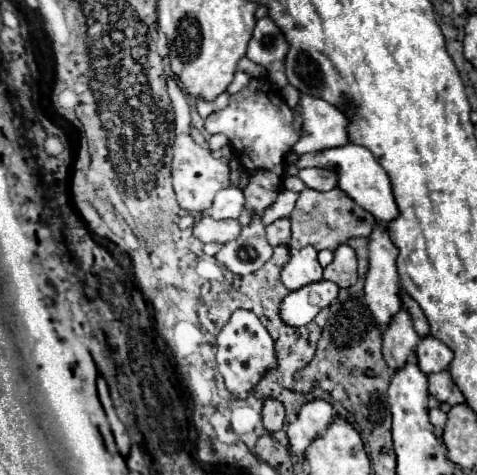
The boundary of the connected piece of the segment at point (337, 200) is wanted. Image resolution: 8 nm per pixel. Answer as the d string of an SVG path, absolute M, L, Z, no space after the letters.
M304 189L302 193L298 193L298 201L290 215L290 221L292 221L292 239L288 243L290 253L296 253L306 245L312 245L316 251L322 251L322 249L334 251L338 245L346 243L350 237L368 237L376 223L372 213L360 209L340 189L332 189L326 193Z

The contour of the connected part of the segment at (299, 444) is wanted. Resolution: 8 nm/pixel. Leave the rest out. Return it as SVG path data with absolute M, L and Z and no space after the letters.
M316 399L304 403L300 415L288 425L288 441L294 455L302 457L306 447L320 435L334 419L334 409L330 403Z

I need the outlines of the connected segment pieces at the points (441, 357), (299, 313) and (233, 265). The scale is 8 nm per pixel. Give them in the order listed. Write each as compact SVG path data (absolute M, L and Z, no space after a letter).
M428 335L428 337L422 337L422 341L418 343L416 359L422 373L438 373L448 369L452 361L452 351L442 341Z
M314 281L304 289L290 291L278 305L280 319L288 327L302 327L310 323L320 309L328 307L338 295L338 285L332 281Z
M250 213L252 221L242 229L240 237L222 245L222 249L214 255L228 271L238 275L248 275L258 271L270 257L272 247L266 241L266 231L262 217Z

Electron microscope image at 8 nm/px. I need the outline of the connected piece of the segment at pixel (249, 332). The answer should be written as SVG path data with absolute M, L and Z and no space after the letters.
M236 309L230 315L228 323L222 327L222 331L216 337L216 345L218 345L218 351L216 351L218 369L226 381L228 391L236 399L248 399L250 391L258 385L258 381L278 365L274 339L260 323L260 319L248 309Z

